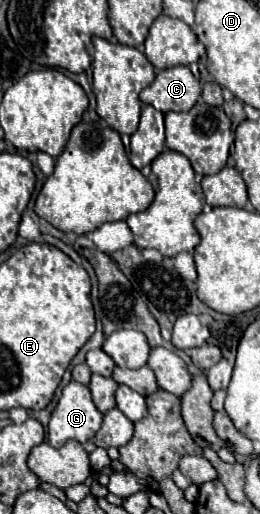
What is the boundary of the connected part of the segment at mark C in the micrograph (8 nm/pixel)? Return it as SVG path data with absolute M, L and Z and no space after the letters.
M172 66L156 74L154 82L140 92L140 100L160 112L186 112L196 104L200 94L202 84L190 72L190 68Z

